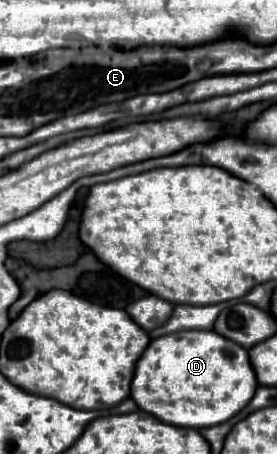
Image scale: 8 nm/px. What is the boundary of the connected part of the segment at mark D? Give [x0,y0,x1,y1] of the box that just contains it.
[131,330,257,428]

